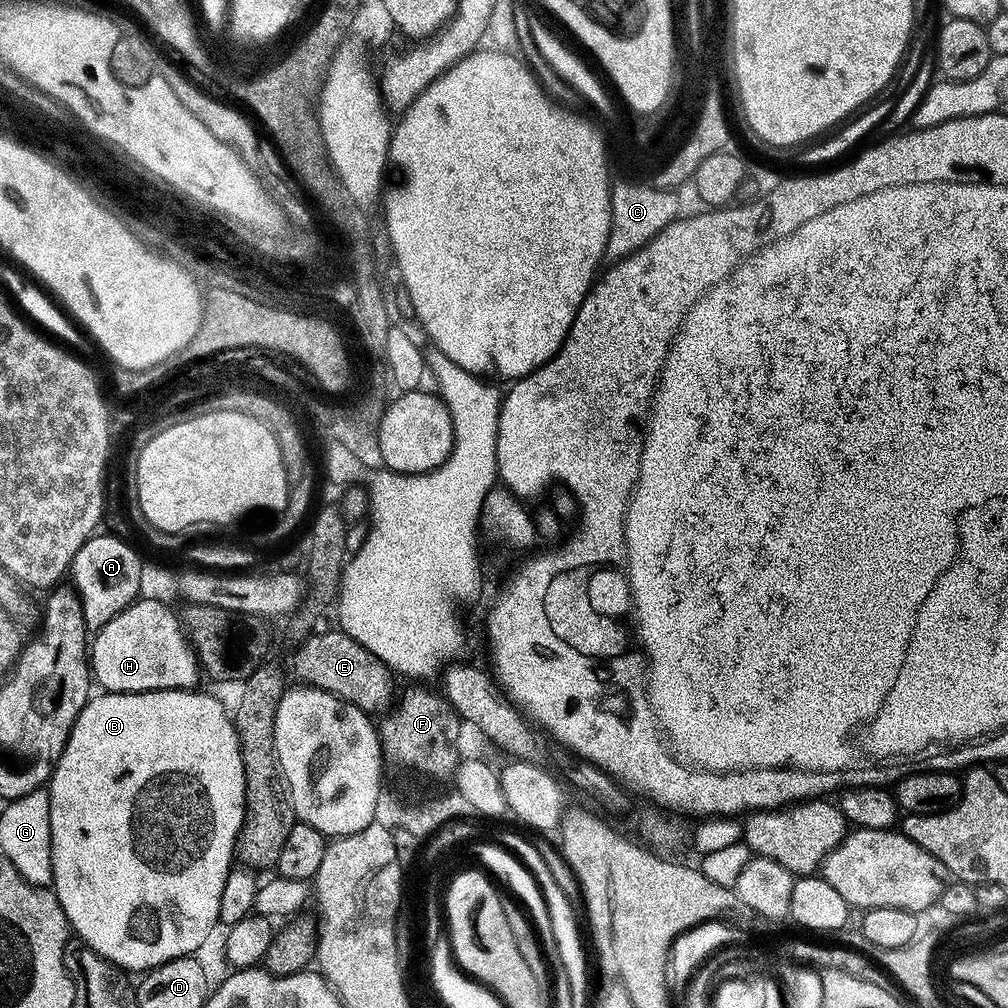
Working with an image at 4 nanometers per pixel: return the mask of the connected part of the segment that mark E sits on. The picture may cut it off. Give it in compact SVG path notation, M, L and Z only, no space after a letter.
M331 630L321 636L312 635L293 652L296 653L292 656L291 675L296 675L304 684L313 684L313 689L347 700L353 708L360 708L365 714L387 702L389 668L345 632Z

